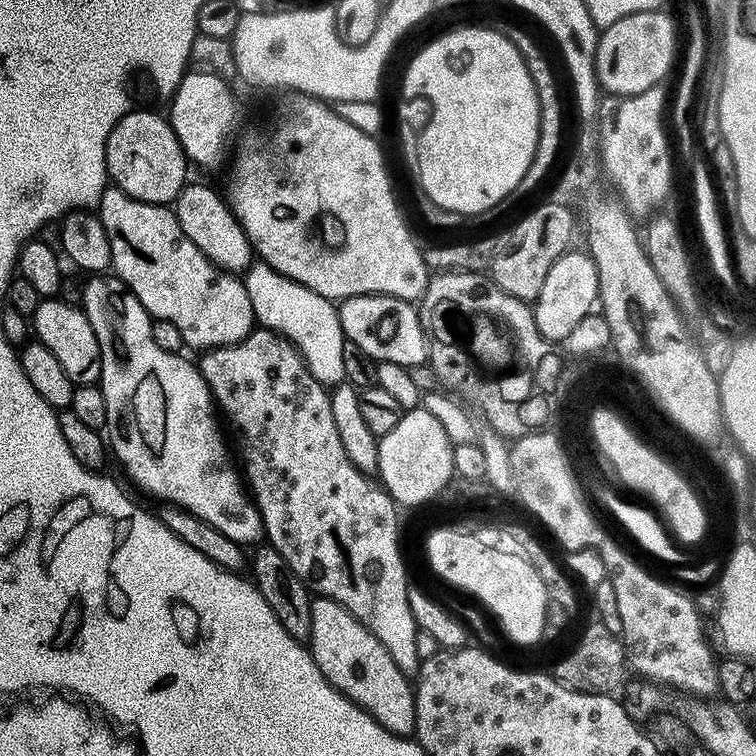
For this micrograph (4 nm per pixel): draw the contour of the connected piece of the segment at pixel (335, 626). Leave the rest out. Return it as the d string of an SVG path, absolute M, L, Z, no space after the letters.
M321 596L313 599L312 609L310 610L310 634L307 638L310 645L310 651L318 670L328 681L339 690L348 700L353 700L356 705L364 712L377 720L382 727L390 730L395 736L405 738L411 737L416 731L414 726L414 710L416 709L416 694L413 681L402 670L398 670L398 662L390 658L390 650L366 630L366 626L346 606L334 602L330 598Z

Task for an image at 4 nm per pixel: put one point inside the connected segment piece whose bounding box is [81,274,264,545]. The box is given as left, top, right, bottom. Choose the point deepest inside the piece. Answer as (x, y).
(162, 429)

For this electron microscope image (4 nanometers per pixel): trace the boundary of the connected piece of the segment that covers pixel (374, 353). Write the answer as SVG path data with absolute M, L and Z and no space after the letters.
M366 294L339 301L338 311L345 341L351 347L353 344L358 351L365 352L372 362L397 364L409 370L429 363L430 337L415 303L393 296Z

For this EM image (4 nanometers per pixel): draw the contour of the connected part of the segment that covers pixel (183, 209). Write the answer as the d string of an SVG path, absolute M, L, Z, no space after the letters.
M189 182L178 194L174 201L174 211L178 218L178 226L182 226L186 238L206 254L212 262L222 270L243 274L254 263L252 244L248 241L246 230L238 222L238 218L232 213L232 205L223 195L220 196L208 184L195 184Z

